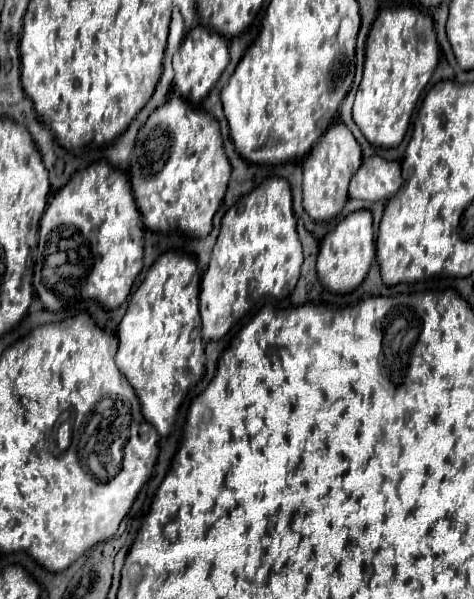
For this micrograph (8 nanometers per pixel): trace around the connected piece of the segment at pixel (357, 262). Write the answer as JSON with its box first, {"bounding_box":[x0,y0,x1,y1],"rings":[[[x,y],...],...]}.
{"bounding_box":[318,210,374,294],"rings":[[[360,210],[344,218],[326,238],[322,240],[318,254],[318,280],[334,294],[350,294],[354,292],[362,280],[366,278],[372,262],[374,262],[374,230],[372,230],[372,214],[368,210]]]}

